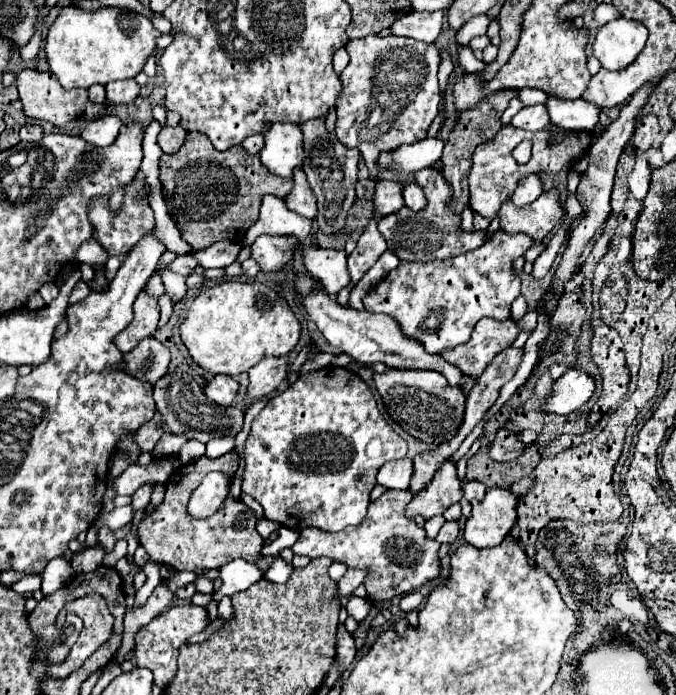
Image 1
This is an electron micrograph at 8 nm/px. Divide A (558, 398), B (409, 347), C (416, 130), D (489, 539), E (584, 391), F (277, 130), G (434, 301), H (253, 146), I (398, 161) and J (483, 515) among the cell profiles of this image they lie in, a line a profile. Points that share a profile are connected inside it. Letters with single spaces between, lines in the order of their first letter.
A E
B
C
D J
F
G
H
I

